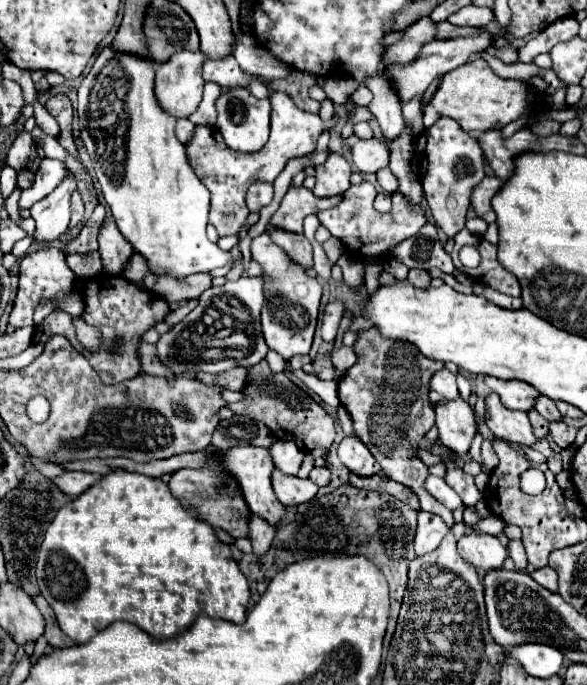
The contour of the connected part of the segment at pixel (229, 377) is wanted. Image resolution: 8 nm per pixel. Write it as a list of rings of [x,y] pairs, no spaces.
[[[234,367],[224,373],[196,373],[196,379],[202,383],[220,383],[232,391],[242,391],[248,383],[248,371],[244,367]]]

